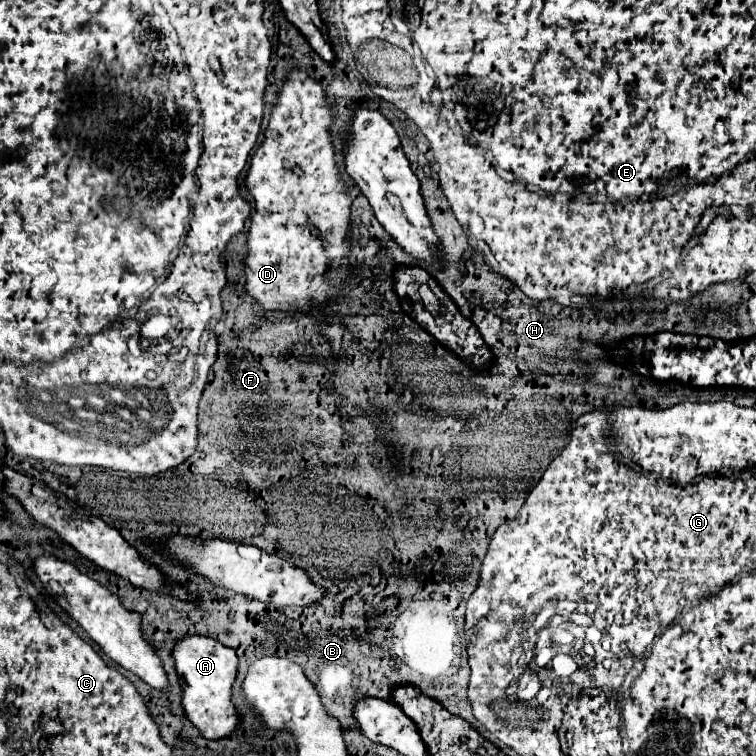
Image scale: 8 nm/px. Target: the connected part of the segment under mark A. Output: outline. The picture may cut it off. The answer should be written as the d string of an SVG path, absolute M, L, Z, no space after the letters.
M187 636L183 638L175 650L175 668L183 684L183 708L187 718L199 728L203 738L219 740L229 738L231 732L239 726L241 712L235 708L231 698L231 688L237 676L237 654L229 646L205 636Z

